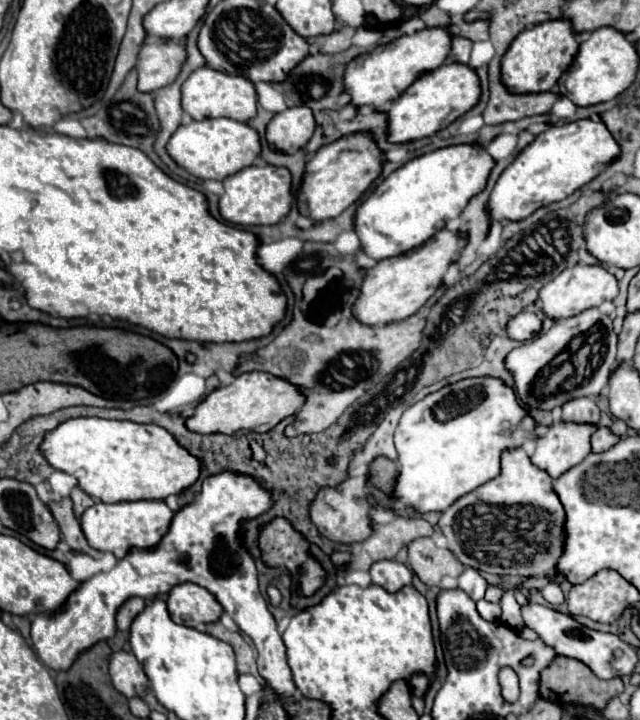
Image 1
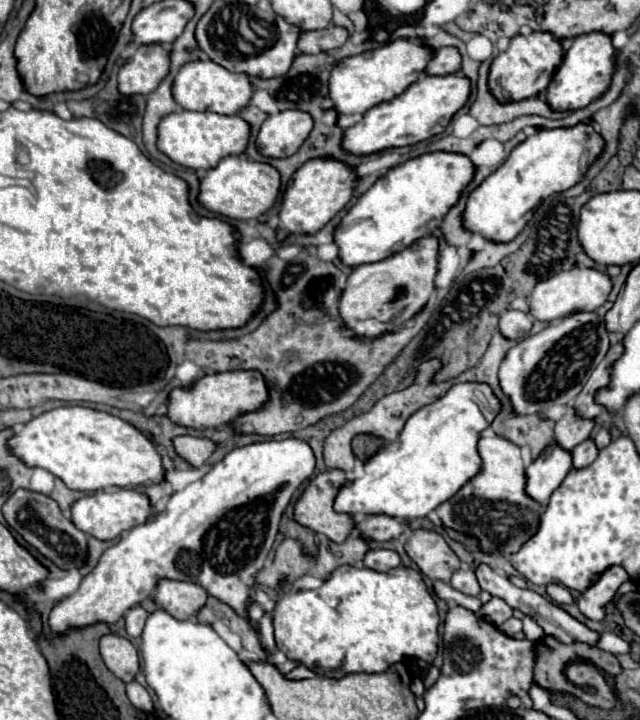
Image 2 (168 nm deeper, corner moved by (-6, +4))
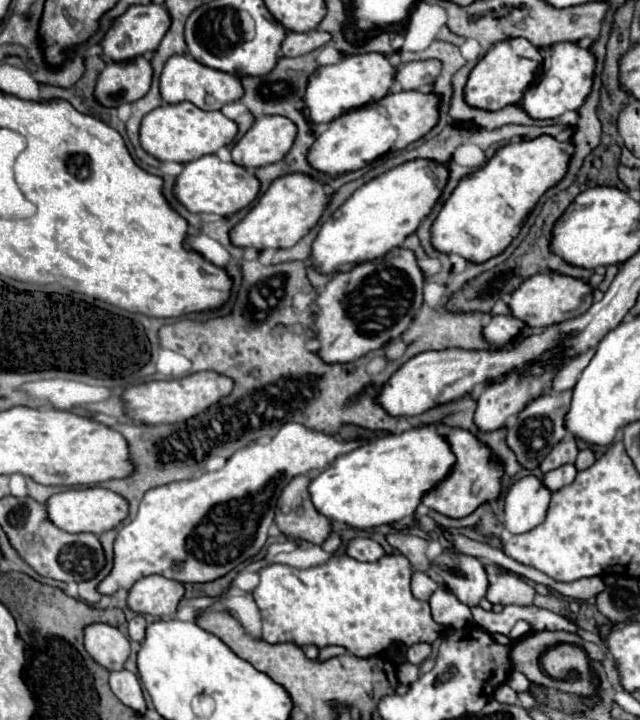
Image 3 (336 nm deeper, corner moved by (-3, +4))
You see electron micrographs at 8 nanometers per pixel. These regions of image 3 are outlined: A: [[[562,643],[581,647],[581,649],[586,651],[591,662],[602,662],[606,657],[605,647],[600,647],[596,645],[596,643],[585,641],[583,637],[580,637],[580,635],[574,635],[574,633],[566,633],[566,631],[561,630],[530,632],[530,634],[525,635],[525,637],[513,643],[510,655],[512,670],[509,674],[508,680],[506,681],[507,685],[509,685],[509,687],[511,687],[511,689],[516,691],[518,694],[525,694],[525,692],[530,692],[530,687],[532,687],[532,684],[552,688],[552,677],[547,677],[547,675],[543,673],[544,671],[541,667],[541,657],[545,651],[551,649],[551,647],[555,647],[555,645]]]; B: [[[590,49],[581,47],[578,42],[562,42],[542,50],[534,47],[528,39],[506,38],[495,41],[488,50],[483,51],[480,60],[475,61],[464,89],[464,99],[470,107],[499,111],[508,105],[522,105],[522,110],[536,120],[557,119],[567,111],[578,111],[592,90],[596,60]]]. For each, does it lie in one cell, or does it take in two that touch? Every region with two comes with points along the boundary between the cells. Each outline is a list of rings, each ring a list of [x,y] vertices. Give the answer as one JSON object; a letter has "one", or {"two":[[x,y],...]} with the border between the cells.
{"A":{"two":[[512,670],[520,671],[532,683]]},"B":{"two":[[541,50],[540,53],[543,58],[539,71],[525,90],[519,101],[520,103]]}}

